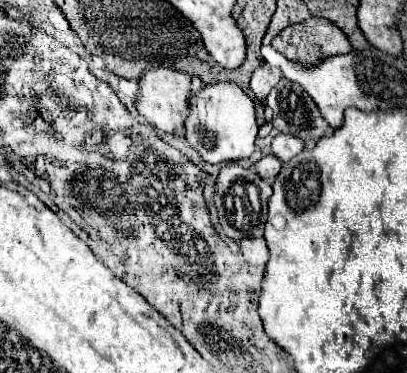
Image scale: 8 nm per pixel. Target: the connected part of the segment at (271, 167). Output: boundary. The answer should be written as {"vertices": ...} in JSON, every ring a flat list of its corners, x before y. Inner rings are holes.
{"vertices":[[265,155,263,159,259,159,259,161,255,163,255,169,257,169,257,173,259,173,267,183,271,183,271,181,277,177,279,169,281,169,281,161,279,161,275,155]]}

